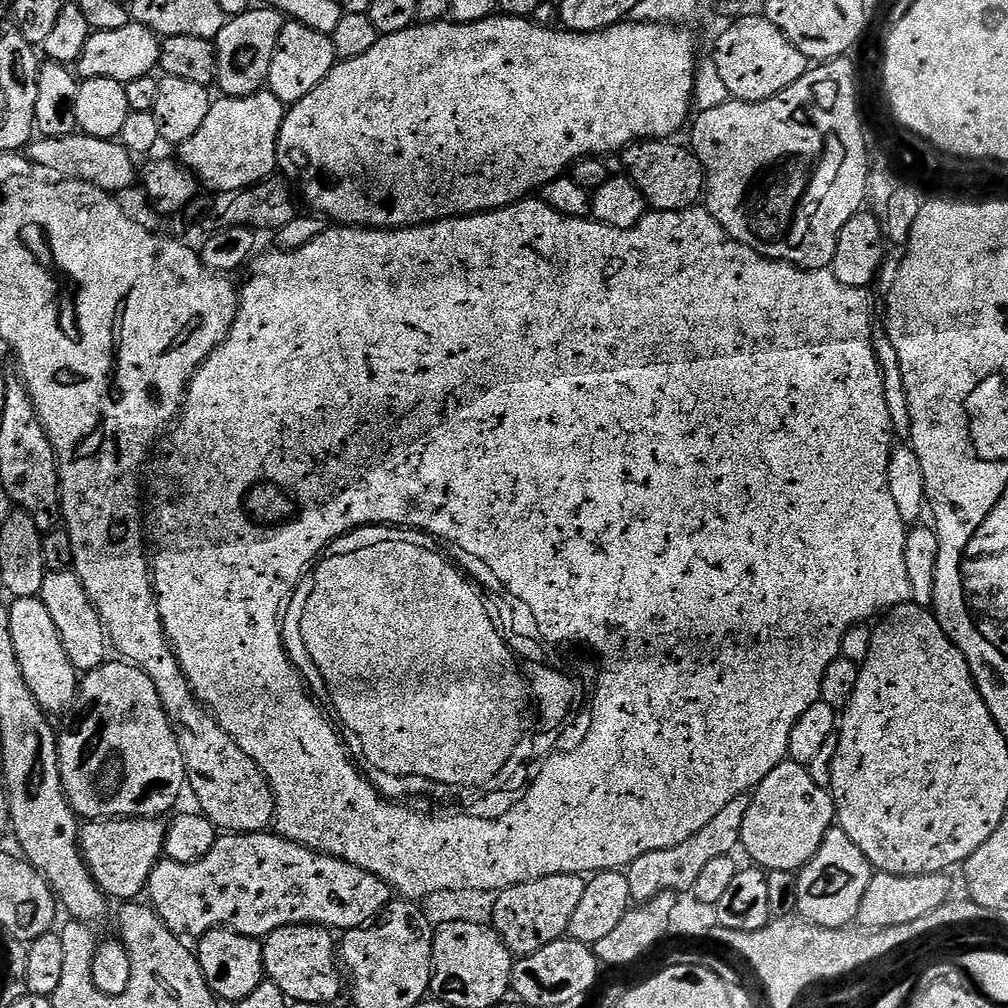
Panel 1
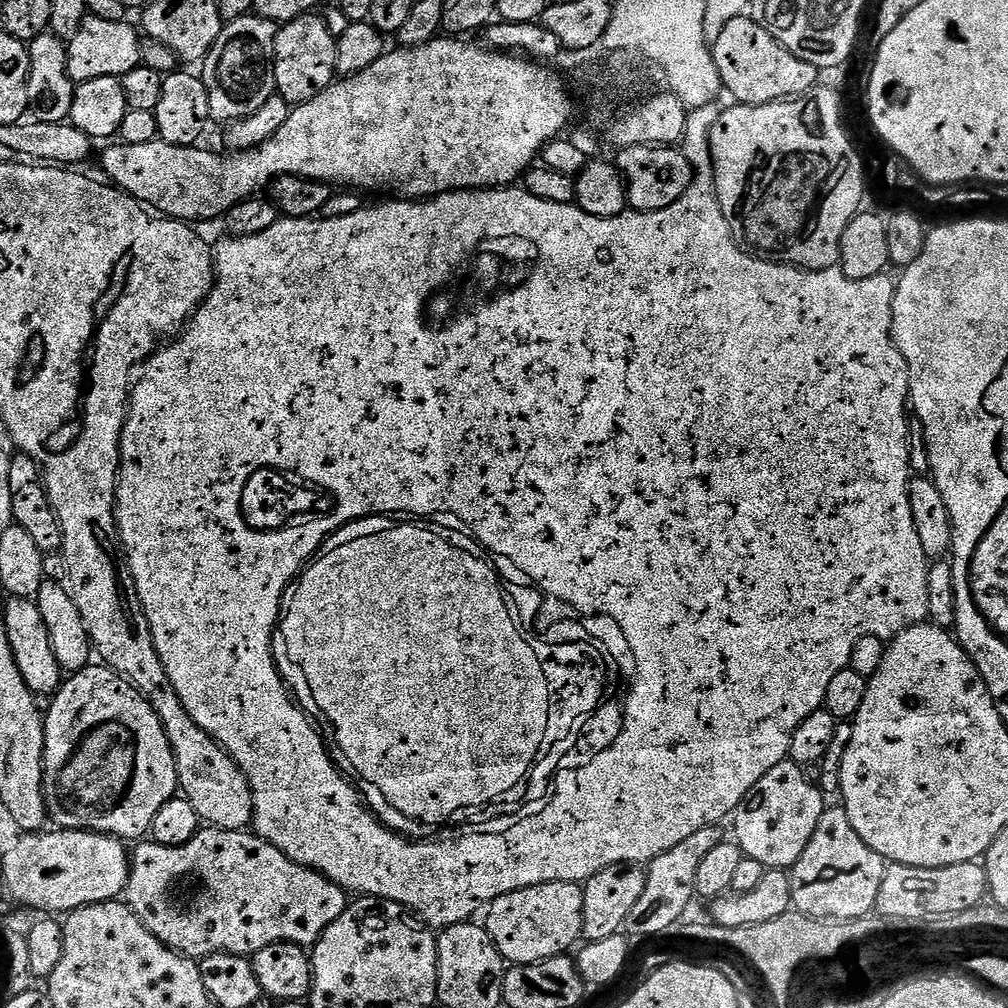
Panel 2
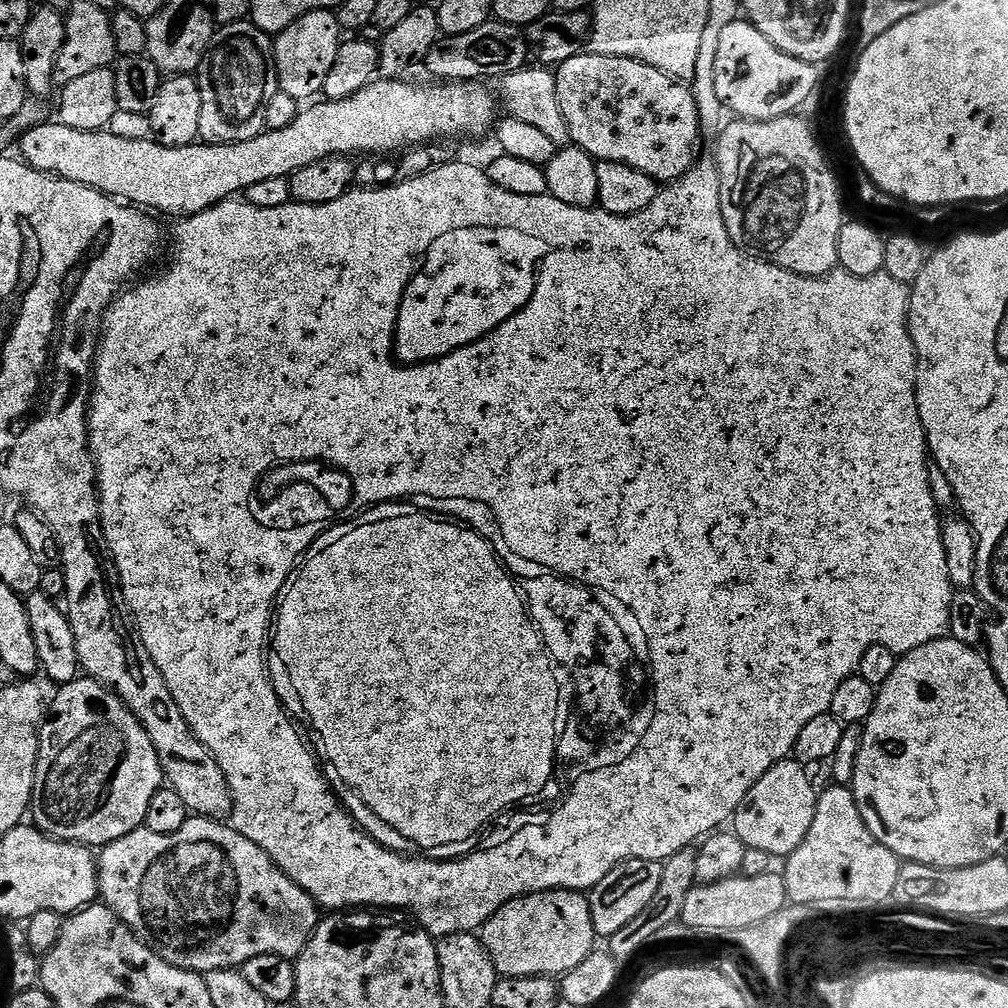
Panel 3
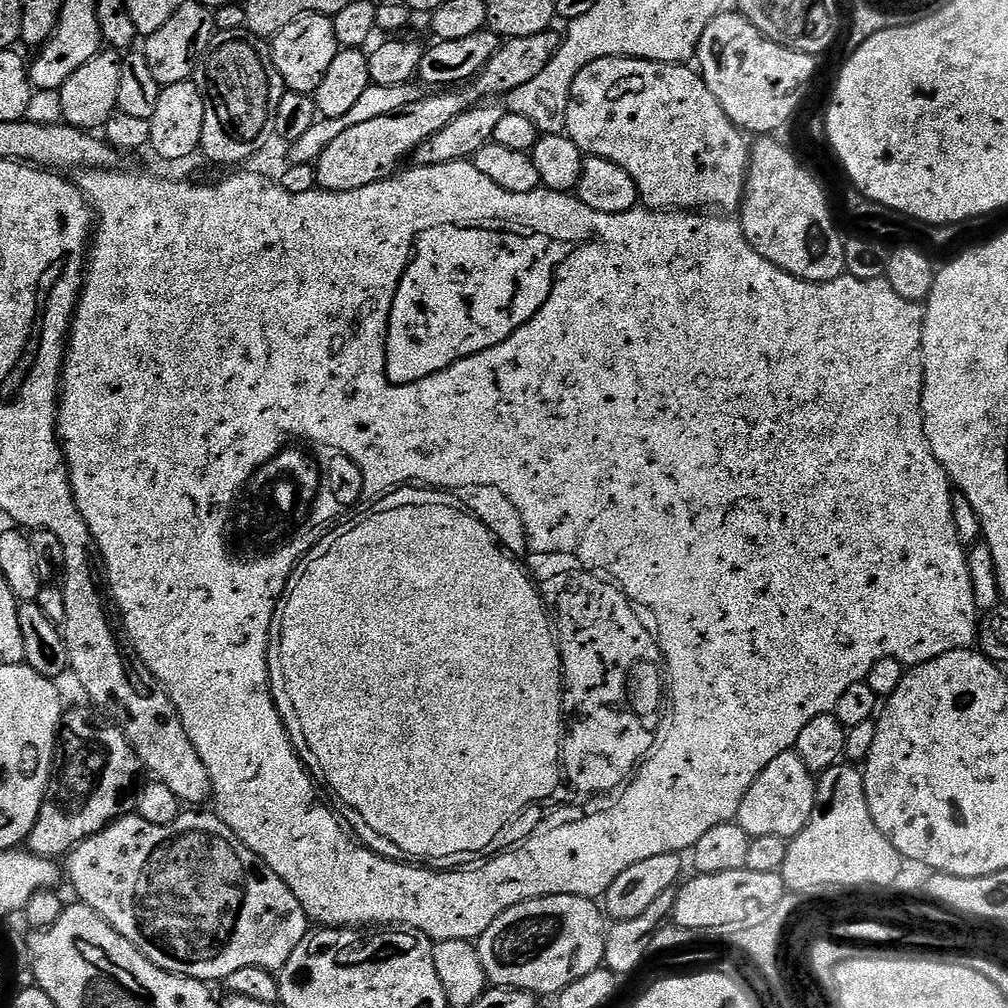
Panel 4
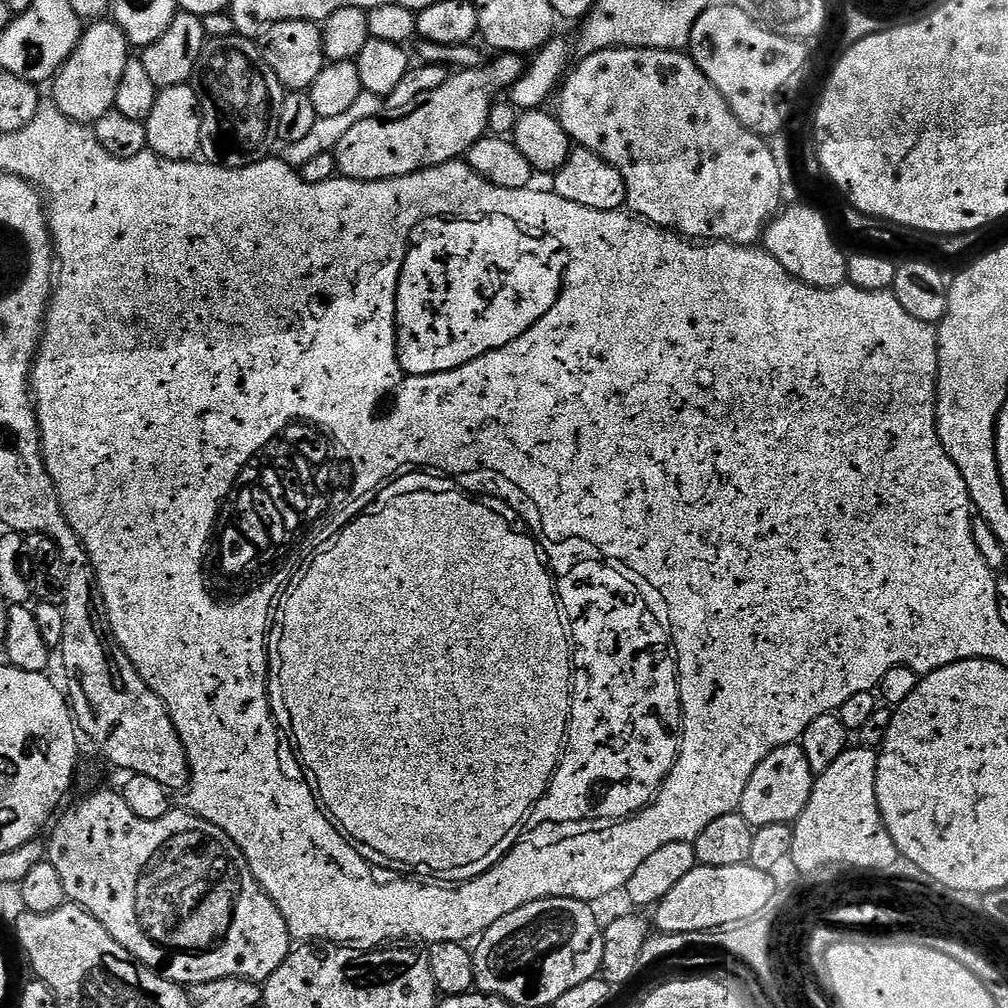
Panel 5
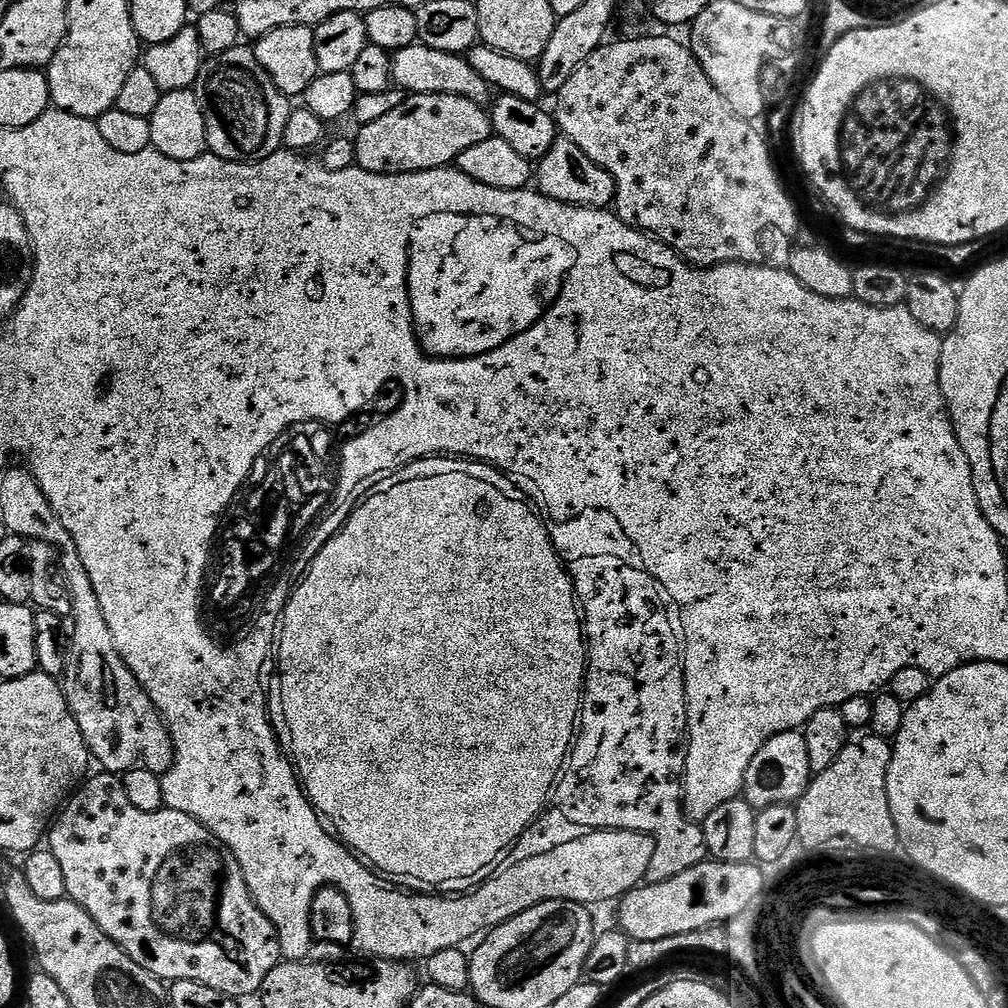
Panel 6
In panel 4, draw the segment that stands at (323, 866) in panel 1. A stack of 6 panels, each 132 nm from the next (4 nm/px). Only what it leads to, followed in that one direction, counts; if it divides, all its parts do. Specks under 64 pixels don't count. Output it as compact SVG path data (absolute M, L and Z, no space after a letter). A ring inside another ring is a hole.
M208 810L181 811L180 817L166 826L154 826L154 822L146 822L135 814L121 815L111 824L107 824L98 834L86 838L67 853L66 880L72 883L73 890L80 895L77 896L79 903L93 908L111 928L118 930L118 934L122 934L122 938L129 940L143 956L150 958L150 962L154 962L162 970L205 982L227 981L230 974L238 970L246 970L246 966L258 966L265 968L267 972L279 973L280 969L286 966L290 954L298 950L298 942L302 942L302 938L310 931L310 921L306 910L302 910L302 902L294 898L290 886L286 886L286 882L282 882L282 878L278 878L278 874L274 874L274 870L270 870L270 866L266 866L266 862L260 860L258 854L251 852L232 833L230 826L223 824L219 816L211 811L208 811L209 813L204 811Z

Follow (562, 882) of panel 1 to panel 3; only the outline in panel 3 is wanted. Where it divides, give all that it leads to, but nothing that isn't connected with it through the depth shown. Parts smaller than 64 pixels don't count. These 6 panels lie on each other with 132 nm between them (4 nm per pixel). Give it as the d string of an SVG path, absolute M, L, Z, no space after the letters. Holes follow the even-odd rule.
M563 890L539 892L506 902L484 923L478 935L501 977L562 978L574 966L582 966L598 943L587 895Z

